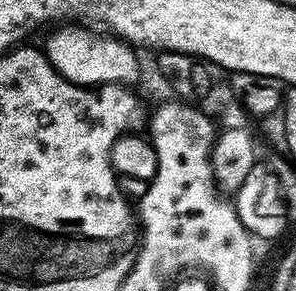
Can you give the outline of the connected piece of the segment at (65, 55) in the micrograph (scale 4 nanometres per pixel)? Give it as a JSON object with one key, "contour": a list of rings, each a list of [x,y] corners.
{"contour":[[[85,27],[58,29],[61,30],[51,34],[49,42],[43,45],[43,52],[68,81],[86,87],[96,87],[106,83],[132,86],[139,81],[143,65],[142,62],[137,62],[138,50],[129,42],[112,35],[94,35]]]}

